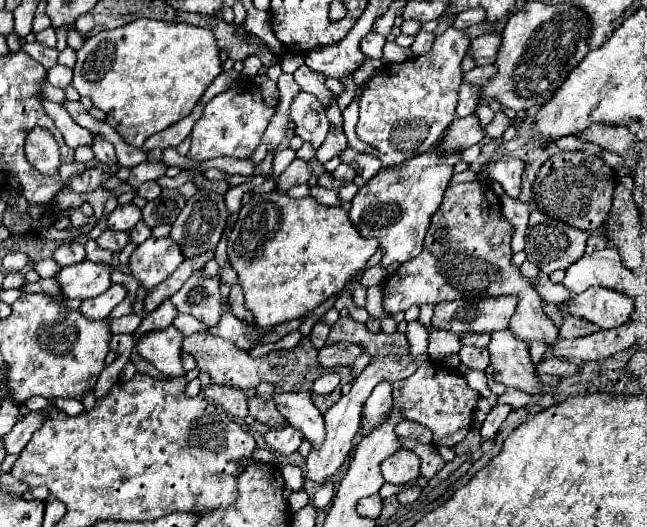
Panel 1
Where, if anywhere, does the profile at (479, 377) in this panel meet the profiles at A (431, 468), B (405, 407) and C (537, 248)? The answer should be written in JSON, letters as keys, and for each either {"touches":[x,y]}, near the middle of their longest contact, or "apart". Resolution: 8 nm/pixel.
{"A":"apart","B":{"touches":[469,384]},"C":"apart"}

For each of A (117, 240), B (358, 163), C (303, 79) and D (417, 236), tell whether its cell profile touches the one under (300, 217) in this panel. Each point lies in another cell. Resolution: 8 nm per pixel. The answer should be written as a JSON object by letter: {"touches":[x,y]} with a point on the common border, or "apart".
{"A":"apart","B":"apart","C":"apart","D":{"touches":[357,229]}}

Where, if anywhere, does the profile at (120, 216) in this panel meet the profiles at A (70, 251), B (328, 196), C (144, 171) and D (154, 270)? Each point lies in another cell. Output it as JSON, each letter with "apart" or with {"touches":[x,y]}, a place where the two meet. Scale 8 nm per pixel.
{"A":"apart","B":"apart","C":"apart","D":"apart"}

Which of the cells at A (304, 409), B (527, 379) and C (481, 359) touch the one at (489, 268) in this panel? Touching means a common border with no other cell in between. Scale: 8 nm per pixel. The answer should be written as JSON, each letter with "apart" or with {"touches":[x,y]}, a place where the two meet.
{"A":"apart","B":{"touches":[517,337]},"C":"apart"}

